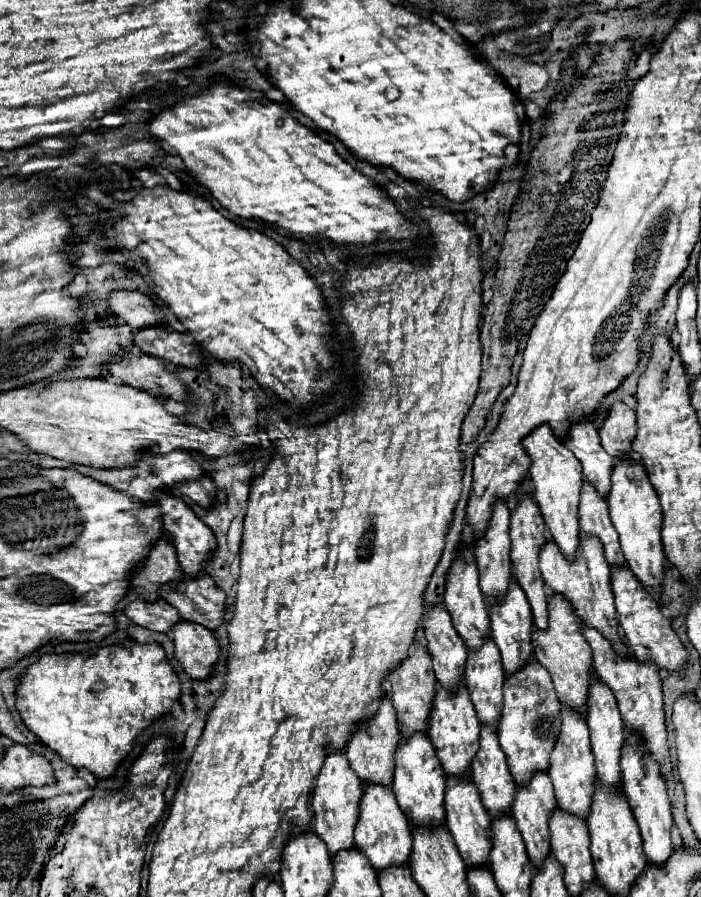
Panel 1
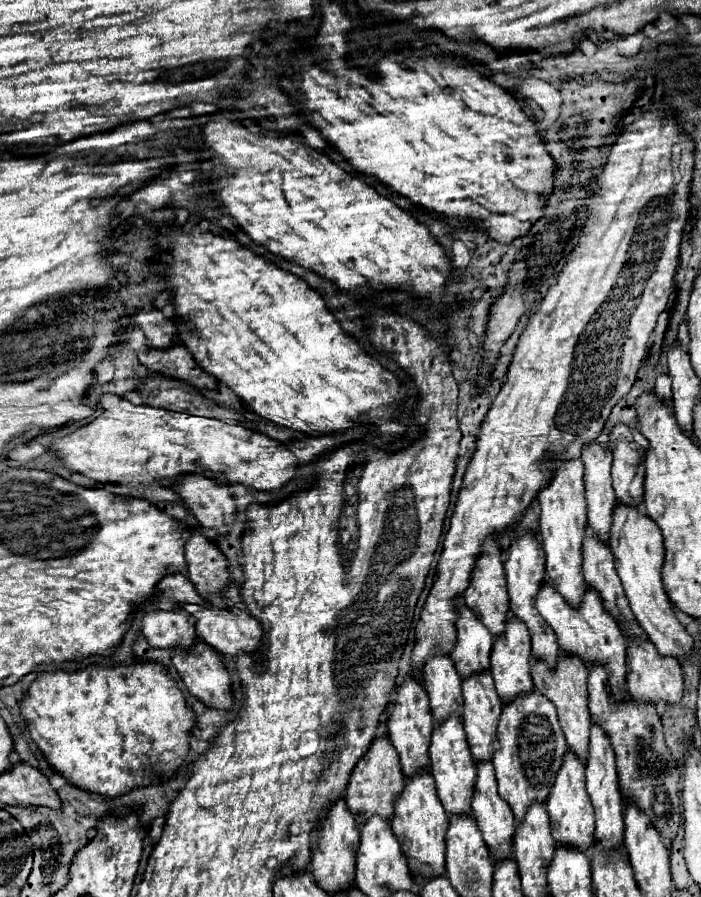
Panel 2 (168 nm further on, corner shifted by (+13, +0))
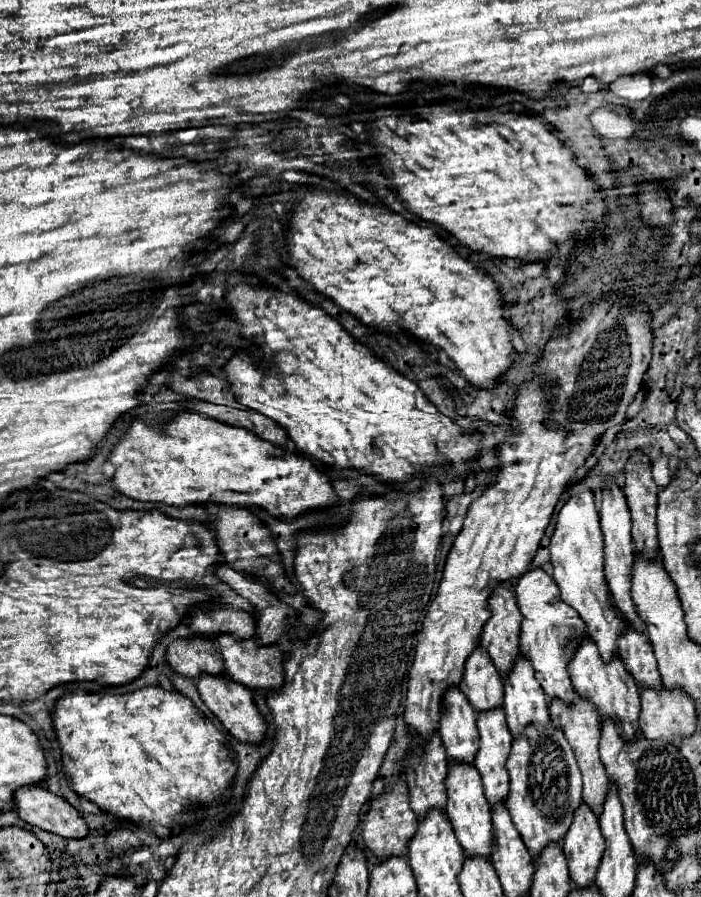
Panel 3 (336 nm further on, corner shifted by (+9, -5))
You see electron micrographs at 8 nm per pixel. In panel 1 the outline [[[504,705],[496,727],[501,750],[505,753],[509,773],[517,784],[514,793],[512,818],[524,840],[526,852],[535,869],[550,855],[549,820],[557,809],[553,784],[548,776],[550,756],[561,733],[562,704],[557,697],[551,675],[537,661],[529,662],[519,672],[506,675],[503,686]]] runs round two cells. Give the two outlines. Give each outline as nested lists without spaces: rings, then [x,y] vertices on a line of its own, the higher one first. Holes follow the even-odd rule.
[[[537,661],[527,663],[519,672],[506,675],[503,697],[501,719],[496,727],[499,746],[505,753],[515,784],[526,785],[534,773],[549,773],[550,756],[557,745],[558,733],[561,733],[562,704],[551,675]]]
[[[541,771],[534,773],[530,777],[530,781],[526,785],[518,785],[517,791],[514,793],[511,815],[515,819],[518,831],[521,834],[522,840],[524,840],[526,852],[535,869],[540,869],[542,867],[542,861],[546,860],[546,857],[550,855],[551,836],[549,820],[557,807],[553,784],[548,773]]]

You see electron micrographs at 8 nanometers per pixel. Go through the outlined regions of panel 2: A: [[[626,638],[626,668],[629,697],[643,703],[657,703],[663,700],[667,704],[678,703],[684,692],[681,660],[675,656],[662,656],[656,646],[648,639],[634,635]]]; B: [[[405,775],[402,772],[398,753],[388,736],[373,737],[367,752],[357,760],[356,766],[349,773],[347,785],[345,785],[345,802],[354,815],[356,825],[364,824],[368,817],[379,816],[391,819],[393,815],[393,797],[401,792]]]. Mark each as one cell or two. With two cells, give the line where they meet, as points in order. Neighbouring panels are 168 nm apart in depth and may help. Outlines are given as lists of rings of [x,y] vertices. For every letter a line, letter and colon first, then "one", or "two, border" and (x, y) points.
A: one
B: one

